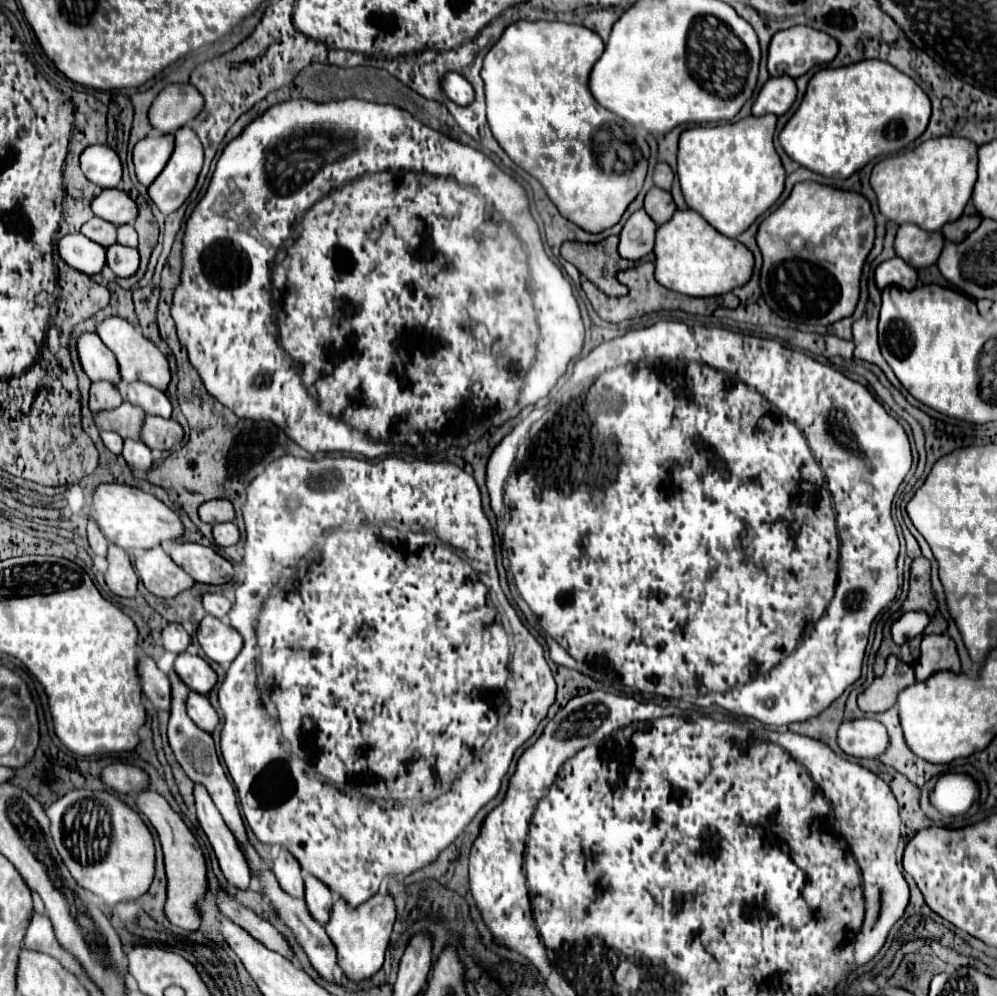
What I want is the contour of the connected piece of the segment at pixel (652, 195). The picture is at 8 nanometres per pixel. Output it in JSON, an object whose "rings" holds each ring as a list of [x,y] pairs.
{"rings":[[[654,186],[654,188],[646,194],[644,210],[646,210],[648,216],[660,226],[660,224],[664,224],[664,222],[668,222],[668,220],[672,218],[672,214],[676,212],[676,204],[674,204],[670,192]]]}

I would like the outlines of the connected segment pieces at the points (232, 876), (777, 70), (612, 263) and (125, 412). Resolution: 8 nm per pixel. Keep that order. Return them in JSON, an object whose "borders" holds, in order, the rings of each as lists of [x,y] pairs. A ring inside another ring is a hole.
{"borders":[[[[194,784],[194,800],[196,800],[198,822],[216,852],[216,858],[220,862],[220,868],[222,868],[226,880],[240,890],[250,888],[250,872],[248,872],[246,860],[244,860],[232,832],[224,824],[220,812],[216,810],[210,794],[206,792],[206,788],[202,784]]],[[[794,26],[790,30],[780,30],[774,34],[772,42],[770,42],[770,50],[768,50],[768,72],[770,76],[790,76],[790,78],[798,78],[802,74],[806,74],[810,68],[814,68],[816,64],[824,64],[834,60],[838,52],[838,44],[836,40],[832,40],[832,36],[808,28],[808,26]]],[[[610,236],[598,244],[564,242],[562,256],[574,264],[592,284],[596,284],[608,296],[624,296],[628,288],[618,282],[616,274],[630,268],[632,264],[618,256],[618,236]]],[[[124,400],[120,408],[114,408],[110,412],[98,412],[94,414],[94,422],[102,430],[114,430],[122,438],[134,438],[140,440],[140,424],[144,424],[144,412],[140,406],[130,404]]]]}

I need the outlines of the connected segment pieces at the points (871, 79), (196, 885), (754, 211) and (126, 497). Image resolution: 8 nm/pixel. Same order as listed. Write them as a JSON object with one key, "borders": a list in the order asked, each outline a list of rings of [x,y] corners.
{"borders":[[[[862,60],[848,68],[824,68],[812,76],[800,108],[780,132],[780,144],[806,168],[830,178],[848,178],[872,158],[910,146],[926,130],[928,120],[930,100],[910,76],[892,64]]],[[[144,790],[136,796],[140,812],[150,820],[150,824],[156,828],[164,852],[164,864],[166,864],[166,876],[168,876],[168,900],[166,900],[166,916],[172,924],[184,928],[184,930],[198,930],[202,916],[198,910],[198,904],[206,898],[208,892],[208,880],[206,880],[206,858],[204,852],[196,840],[196,836],[190,832],[190,828],[184,824],[178,812],[172,810],[172,806],[154,790]]],[[[748,116],[734,124],[696,126],[680,134],[678,180],[686,204],[728,238],[738,238],[782,194],[786,172],[774,148],[776,116]]],[[[100,484],[92,500],[92,518],[98,522],[108,540],[124,550],[128,548],[154,548],[166,540],[182,540],[182,518],[170,510],[156,496],[126,484]]]]}

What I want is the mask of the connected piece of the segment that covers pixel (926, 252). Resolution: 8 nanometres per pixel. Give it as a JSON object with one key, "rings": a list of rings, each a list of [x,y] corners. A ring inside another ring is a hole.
{"rings":[[[902,224],[896,234],[896,256],[902,256],[914,268],[926,268],[938,260],[944,242],[940,230],[930,234],[916,224]]]}

